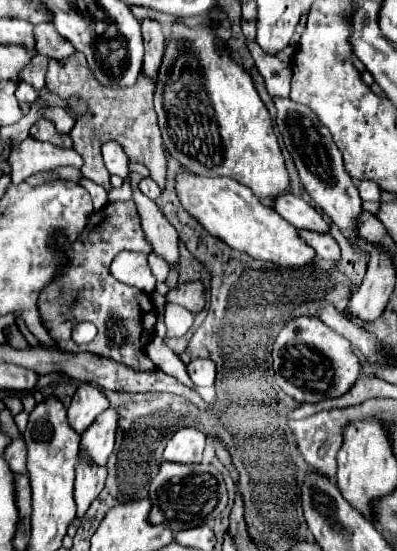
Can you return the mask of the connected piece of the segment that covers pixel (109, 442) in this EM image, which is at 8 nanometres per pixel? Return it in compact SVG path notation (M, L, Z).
M106 409L98 419L82 433L80 459L84 463L106 465L110 451L114 449L114 433L118 425L118 415L114 409Z

